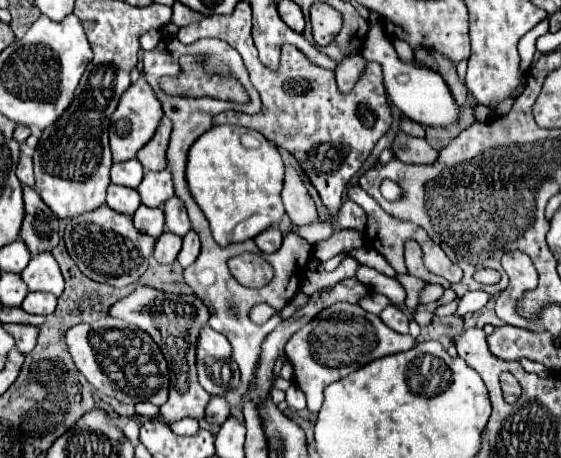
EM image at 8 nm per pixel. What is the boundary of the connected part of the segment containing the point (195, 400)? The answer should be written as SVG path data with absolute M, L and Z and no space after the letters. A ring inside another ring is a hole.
M138 285L136 291L116 301L108 309L108 315L146 331L158 343L162 355L168 361L170 377L172 377L170 379L170 399L160 407L160 415L156 419L164 425L172 425L184 417L202 419L206 413L210 395L206 395L206 391L202 391L198 383L196 345L198 345L198 335L202 327L210 319L210 309L200 299L196 299L196 295L174 295L174 293L166 295L154 287Z

